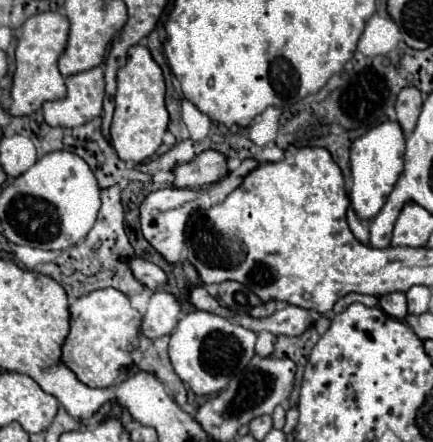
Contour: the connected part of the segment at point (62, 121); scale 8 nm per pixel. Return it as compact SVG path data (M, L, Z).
M100 67L66 77L68 93L64 99L42 105L44 121L52 127L80 127L102 115L104 73Z

